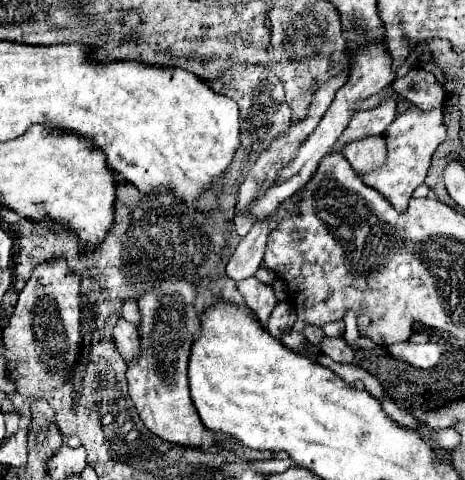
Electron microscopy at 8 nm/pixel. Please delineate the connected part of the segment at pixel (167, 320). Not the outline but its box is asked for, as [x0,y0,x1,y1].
[126,278,214,448]

